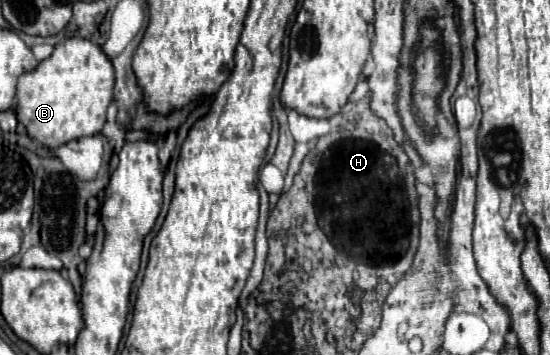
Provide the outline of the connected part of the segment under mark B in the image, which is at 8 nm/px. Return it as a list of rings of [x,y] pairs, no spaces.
[[[68,38],[54,46],[50,58],[18,78],[18,120],[26,126],[30,138],[52,150],[70,140],[94,136],[106,122],[112,86],[114,66],[108,56],[86,38]]]

